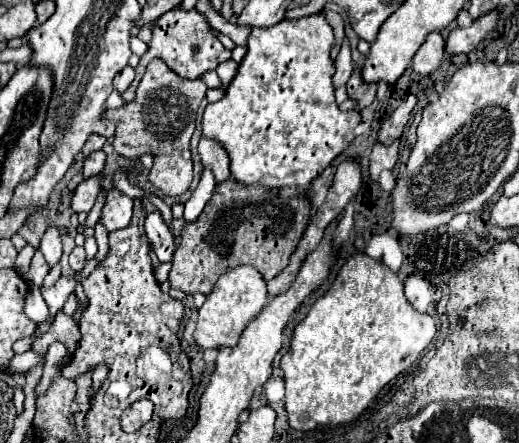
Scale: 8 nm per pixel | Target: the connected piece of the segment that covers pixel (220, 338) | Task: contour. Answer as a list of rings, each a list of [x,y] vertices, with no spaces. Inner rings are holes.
[[[237,266],[223,274],[213,292],[207,296],[205,304],[197,312],[197,328],[193,332],[195,342],[201,348],[219,348],[237,344],[245,326],[263,310],[267,304],[267,286],[265,278],[251,266]]]

